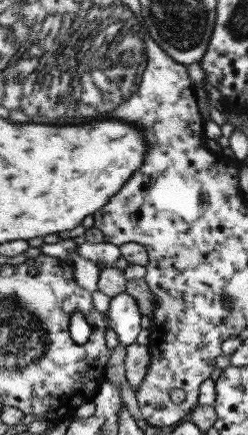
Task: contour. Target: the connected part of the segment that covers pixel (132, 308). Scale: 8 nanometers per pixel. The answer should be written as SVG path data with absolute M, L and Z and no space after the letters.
M128 292L118 294L112 299L108 314L109 318L112 318L112 328L117 332L120 342L127 347L136 343L140 332L144 332L144 314L136 297Z

